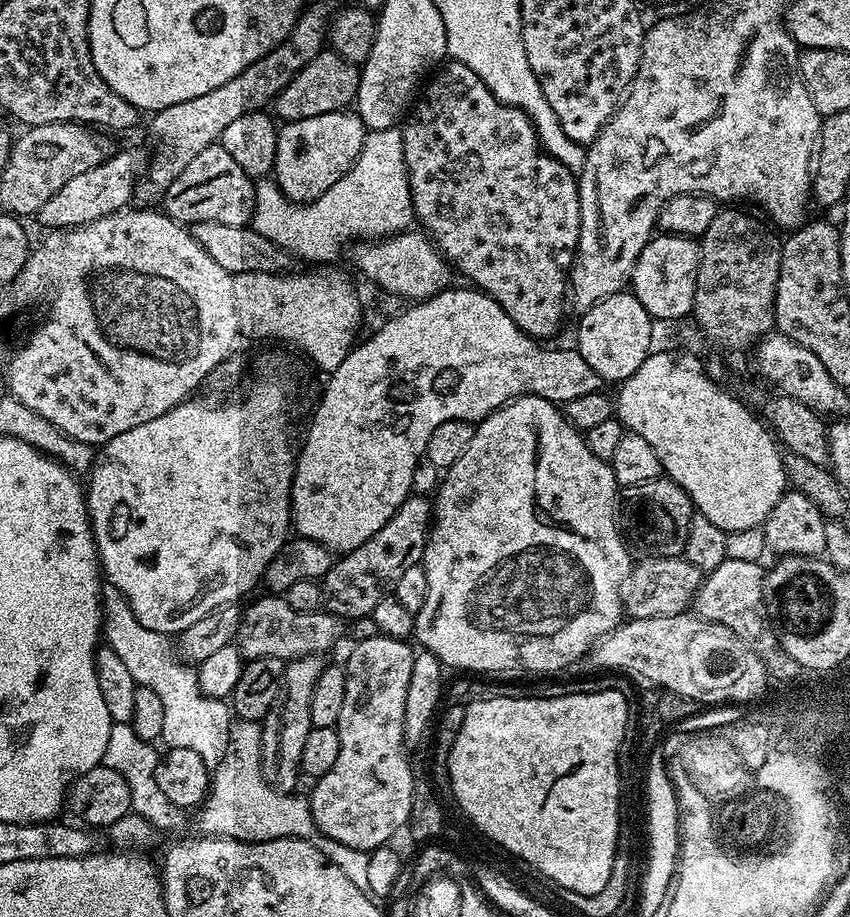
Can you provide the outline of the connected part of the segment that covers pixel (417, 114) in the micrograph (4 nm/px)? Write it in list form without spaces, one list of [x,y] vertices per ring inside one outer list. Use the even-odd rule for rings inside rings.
[[[459,62],[447,64],[445,63],[423,85],[410,115],[402,124],[404,157],[406,158],[415,219],[418,221],[419,227],[430,237],[432,243],[440,249],[440,253],[449,265],[455,266],[458,272],[458,267],[460,267],[461,274],[468,279],[465,281],[471,282],[479,291],[486,292],[496,299],[498,306],[502,306],[502,310],[506,310],[506,314],[510,314],[512,321],[528,336],[541,342],[547,341],[547,336],[554,335],[563,326],[564,304],[566,308],[566,301],[570,296],[572,257],[576,254],[580,237],[580,185],[573,169],[567,168],[562,162],[558,162],[558,158],[554,158],[544,151],[540,143],[540,135],[536,133],[536,128],[532,124],[531,116],[528,116],[521,108],[503,104],[488,89],[486,82],[482,82],[482,78],[478,78],[478,74],[474,74],[474,70],[470,70],[470,66]]]

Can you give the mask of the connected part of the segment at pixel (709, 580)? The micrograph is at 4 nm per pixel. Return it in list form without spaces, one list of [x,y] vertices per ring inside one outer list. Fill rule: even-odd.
[[[724,560],[713,572],[707,573],[696,592],[695,615],[702,620],[726,626],[761,654],[774,648],[774,628],[764,606],[765,569],[757,562]]]

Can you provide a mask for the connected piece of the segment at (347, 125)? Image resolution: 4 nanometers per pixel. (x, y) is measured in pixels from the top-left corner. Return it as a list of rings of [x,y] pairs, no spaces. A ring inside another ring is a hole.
[[[354,110],[314,114],[314,118],[289,120],[276,133],[276,167],[274,179],[285,201],[309,204],[317,200],[358,158],[364,145],[366,129]]]

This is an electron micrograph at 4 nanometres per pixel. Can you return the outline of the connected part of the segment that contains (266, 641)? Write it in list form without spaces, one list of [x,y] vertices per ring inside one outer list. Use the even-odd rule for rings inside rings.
[[[264,594],[261,600],[243,609],[235,643],[240,649],[240,655],[248,660],[278,658],[287,662],[302,656],[320,656],[330,651],[344,632],[340,624],[343,624],[341,617],[327,610],[299,612],[284,601],[283,595]]]

